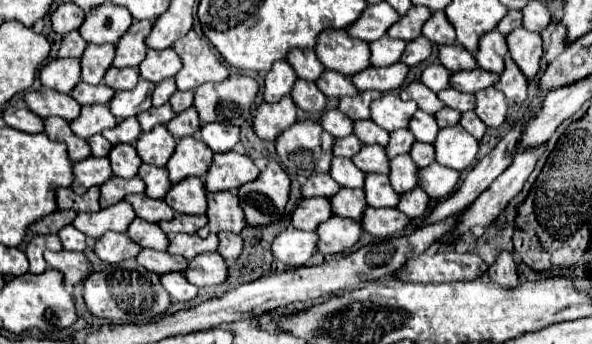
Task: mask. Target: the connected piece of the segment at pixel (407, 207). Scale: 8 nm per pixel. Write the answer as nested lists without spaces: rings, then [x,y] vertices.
[[[415,188],[399,196],[397,210],[409,218],[421,218],[427,212],[427,204],[429,204],[429,196],[421,188]]]

